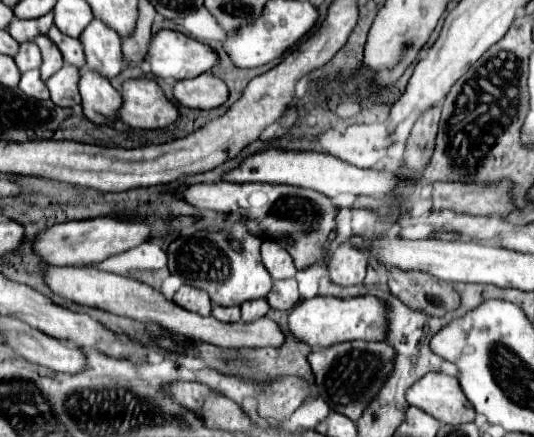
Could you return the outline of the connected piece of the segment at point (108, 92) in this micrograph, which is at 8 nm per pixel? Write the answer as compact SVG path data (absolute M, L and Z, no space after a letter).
M85 64L79 68L77 86L85 116L95 124L111 124L121 106L121 94L109 84L109 80Z

